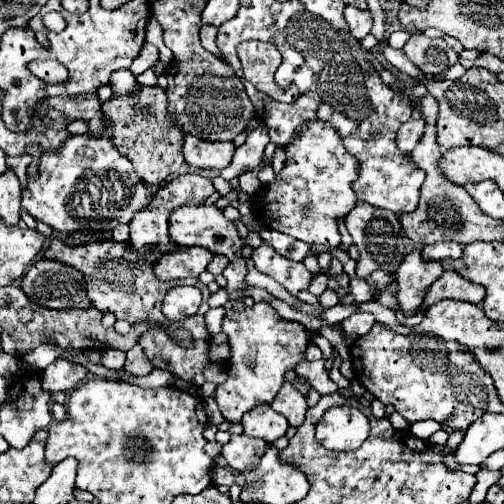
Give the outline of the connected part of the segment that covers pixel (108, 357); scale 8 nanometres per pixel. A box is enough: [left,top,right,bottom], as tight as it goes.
[102,348,126,370]

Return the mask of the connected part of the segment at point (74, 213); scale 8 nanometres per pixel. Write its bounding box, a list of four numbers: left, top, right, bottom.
[22,120,152,232]

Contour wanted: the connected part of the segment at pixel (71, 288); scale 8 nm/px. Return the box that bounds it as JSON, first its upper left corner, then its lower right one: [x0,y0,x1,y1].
[20,260,90,308]

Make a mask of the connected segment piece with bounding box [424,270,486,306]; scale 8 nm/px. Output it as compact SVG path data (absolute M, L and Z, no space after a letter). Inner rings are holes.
M444 270L444 274L430 286L430 292L424 298L424 306L432 306L444 298L482 304L484 296L486 296L486 290L482 286L470 284L466 278L458 276L458 272L454 270Z

